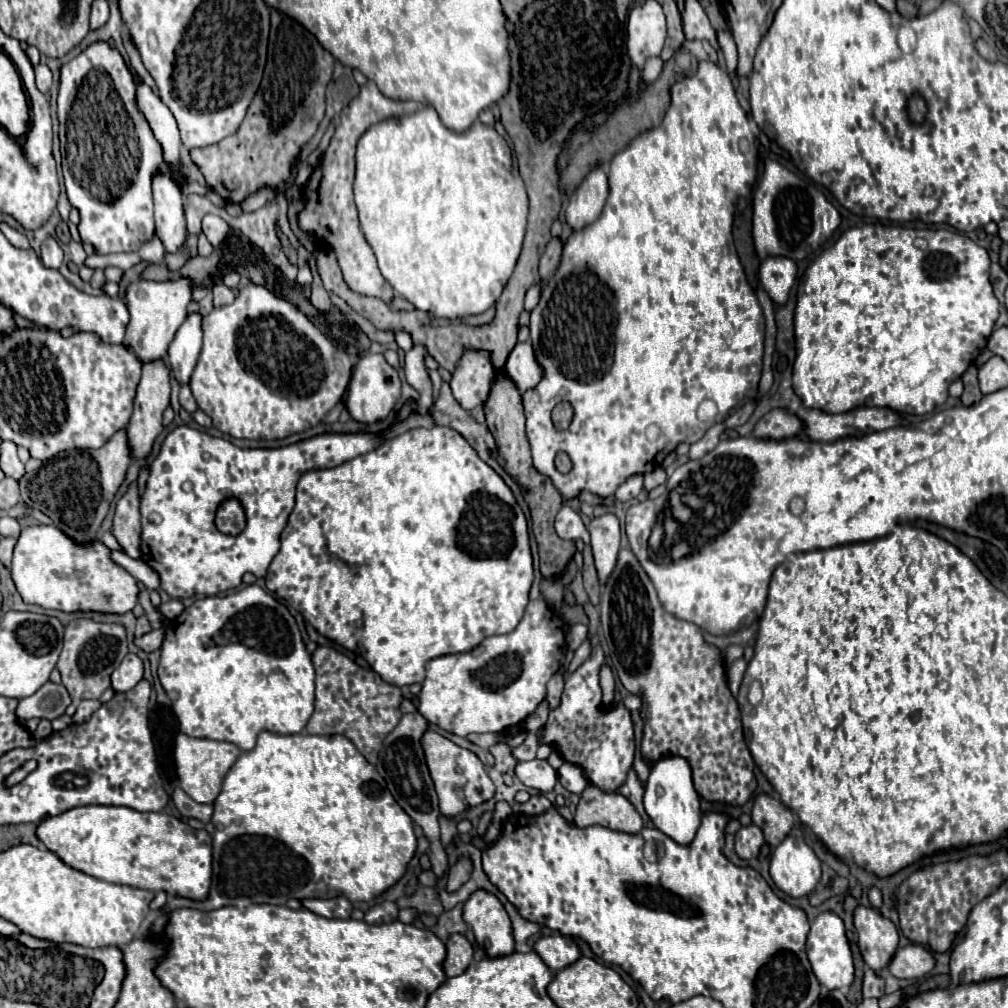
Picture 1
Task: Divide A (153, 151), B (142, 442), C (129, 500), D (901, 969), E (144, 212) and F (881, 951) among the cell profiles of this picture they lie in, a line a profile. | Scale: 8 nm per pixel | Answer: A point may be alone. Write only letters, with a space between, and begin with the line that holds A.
A E
B
C
D
F

